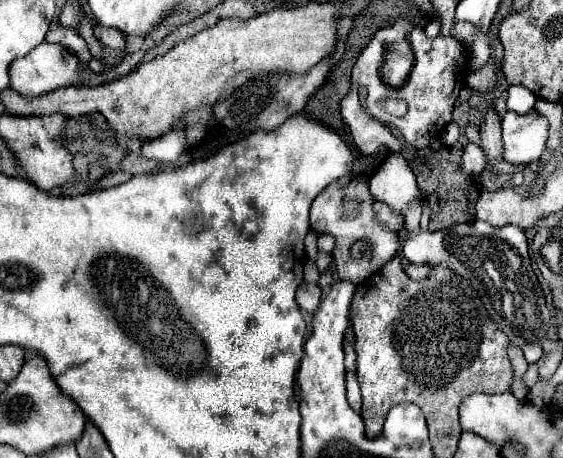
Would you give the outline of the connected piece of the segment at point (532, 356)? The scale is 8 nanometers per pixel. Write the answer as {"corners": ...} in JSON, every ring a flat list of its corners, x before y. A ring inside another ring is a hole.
{"corners":[[527,343,527,345,524,345,521,349,528,363,538,361,543,354,541,347,534,343]]}

